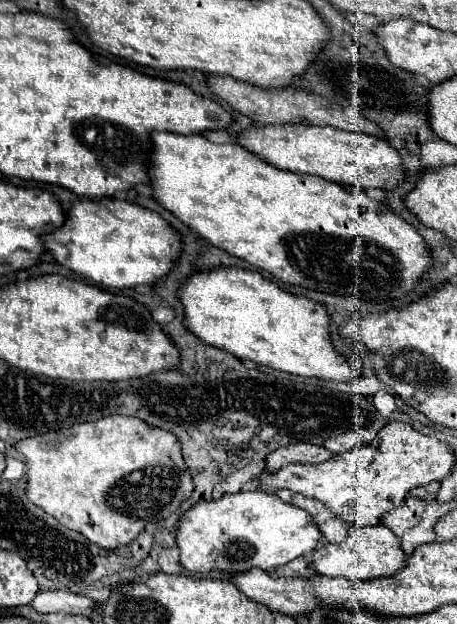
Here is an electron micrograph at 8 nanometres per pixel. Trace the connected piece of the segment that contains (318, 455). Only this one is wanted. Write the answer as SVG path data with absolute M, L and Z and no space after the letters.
M295 443L295 445L287 445L287 447L281 447L273 453L269 453L265 469L275 471L275 469L281 469L289 463L321 463L331 457L333 457L333 453L329 449L325 449L323 445Z

